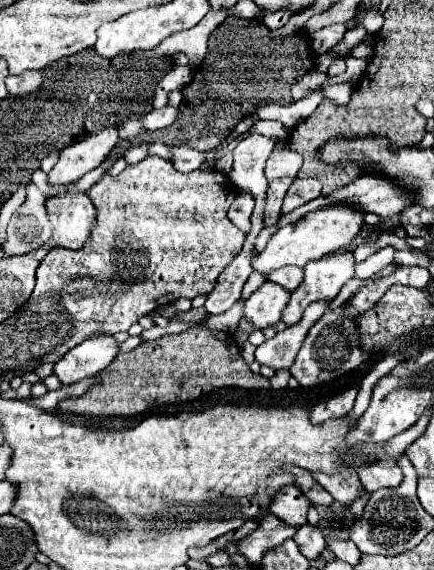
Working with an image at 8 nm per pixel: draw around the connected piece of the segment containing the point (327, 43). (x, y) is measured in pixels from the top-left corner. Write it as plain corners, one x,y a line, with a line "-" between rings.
333,24
333,26
327,26
327,28
321,28
313,34
309,34
311,38
311,48
315,54
325,54
329,52
345,34
345,24

